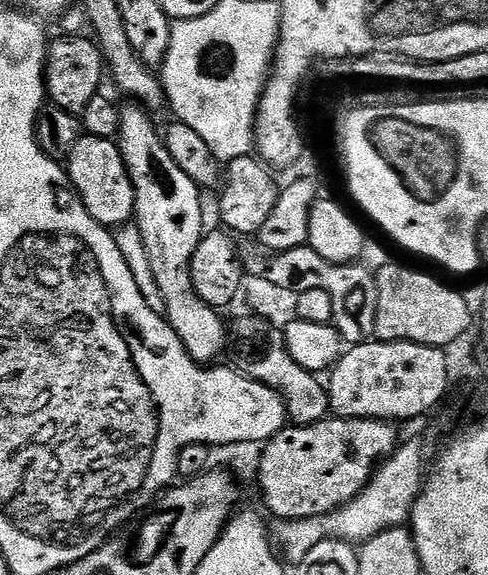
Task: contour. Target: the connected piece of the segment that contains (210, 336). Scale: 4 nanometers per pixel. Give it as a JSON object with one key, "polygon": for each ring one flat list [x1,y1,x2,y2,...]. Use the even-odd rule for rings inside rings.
{"polygon":[[126,104,121,107,122,119,118,125,118,150,122,153,124,164,128,168,128,176,134,189,134,216,140,236,144,236,144,248,148,252,148,265,152,268,152,277,156,279,156,288,160,288,160,296,164,296,165,319,170,327,180,336,184,348,193,358,203,364,213,363,228,346,228,326,215,307,204,304,200,296,196,296,196,288,192,284,190,265,196,248,204,237,202,230,202,197,203,191,176,165,176,160,168,152,163,135,154,128,151,115,137,104]]}

